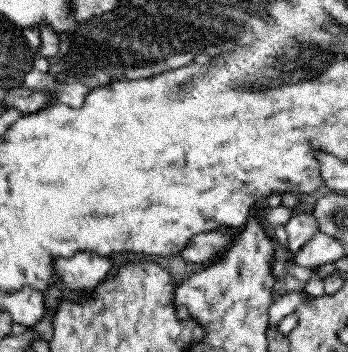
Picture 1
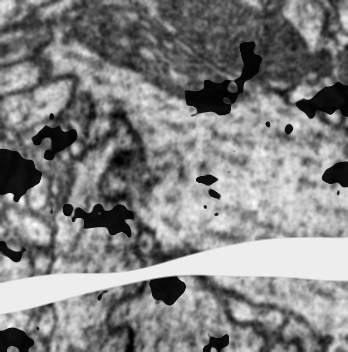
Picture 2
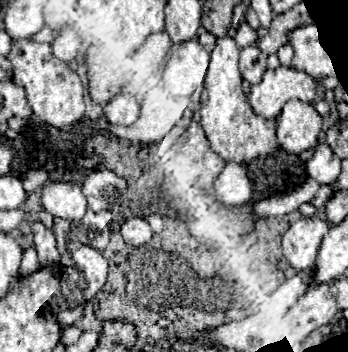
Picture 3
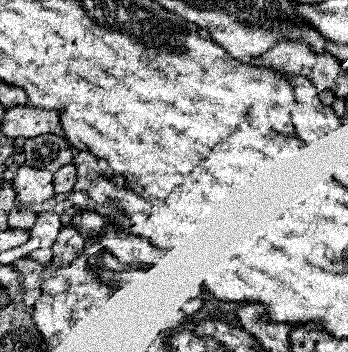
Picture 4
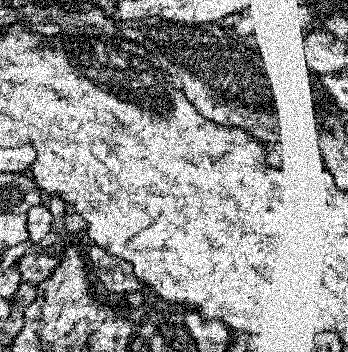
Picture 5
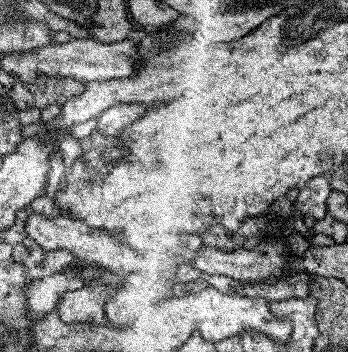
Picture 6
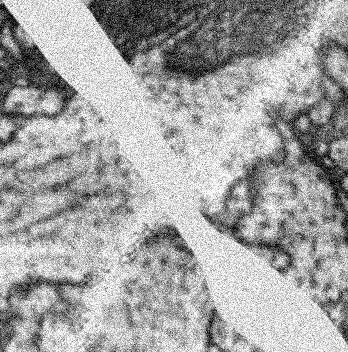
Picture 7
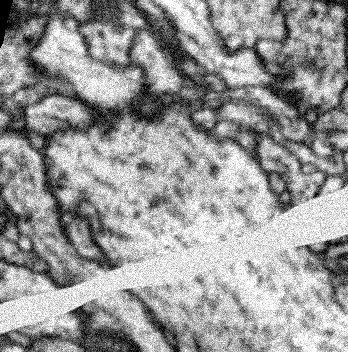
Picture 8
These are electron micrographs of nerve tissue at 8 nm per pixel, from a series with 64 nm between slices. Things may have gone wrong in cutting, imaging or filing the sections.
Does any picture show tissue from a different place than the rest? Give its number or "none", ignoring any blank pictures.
3

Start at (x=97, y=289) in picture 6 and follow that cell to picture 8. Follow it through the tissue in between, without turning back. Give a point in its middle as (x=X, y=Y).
(x=109, y=40)

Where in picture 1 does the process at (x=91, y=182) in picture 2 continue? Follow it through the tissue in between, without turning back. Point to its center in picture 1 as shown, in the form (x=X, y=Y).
(x=230, y=299)

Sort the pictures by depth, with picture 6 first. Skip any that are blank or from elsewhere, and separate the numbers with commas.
6, 8, 4, 5, 1, 7, 2

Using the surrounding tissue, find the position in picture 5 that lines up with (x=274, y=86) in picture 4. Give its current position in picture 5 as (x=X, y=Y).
(x=238, y=145)

